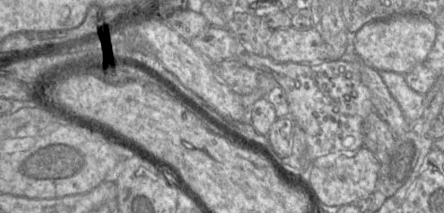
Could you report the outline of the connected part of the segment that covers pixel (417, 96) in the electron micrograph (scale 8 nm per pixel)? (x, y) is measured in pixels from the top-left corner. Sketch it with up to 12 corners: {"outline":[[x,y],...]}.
{"outline":[[379,74],[412,126],[421,116],[425,95],[403,74]]}

